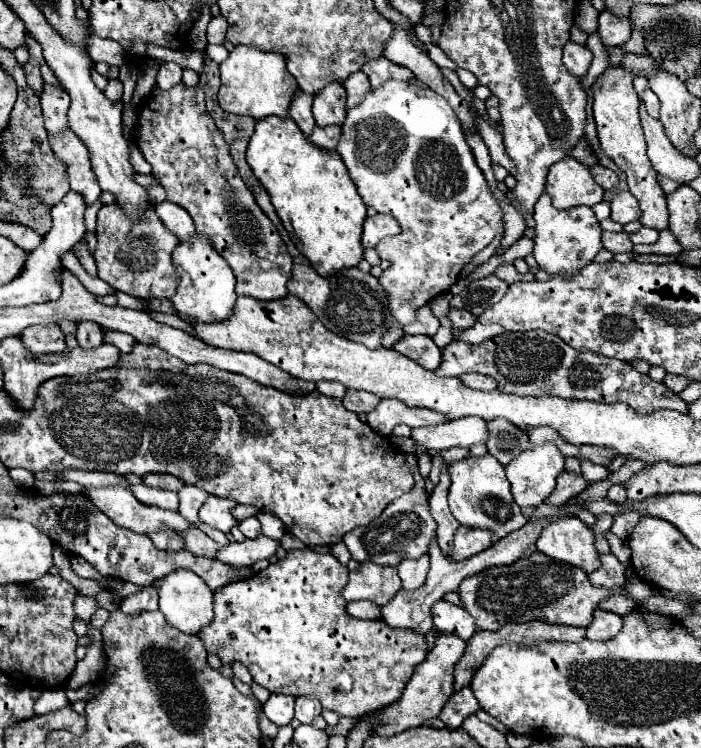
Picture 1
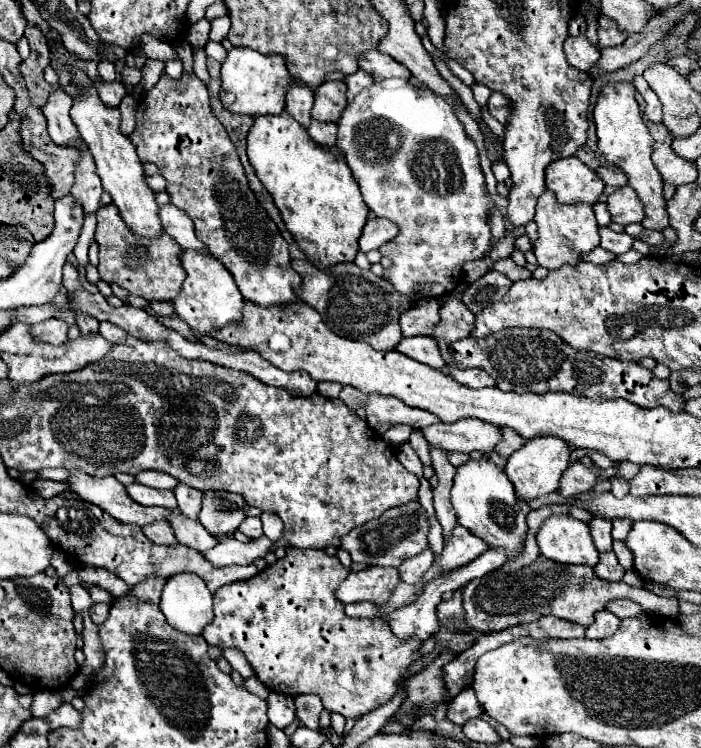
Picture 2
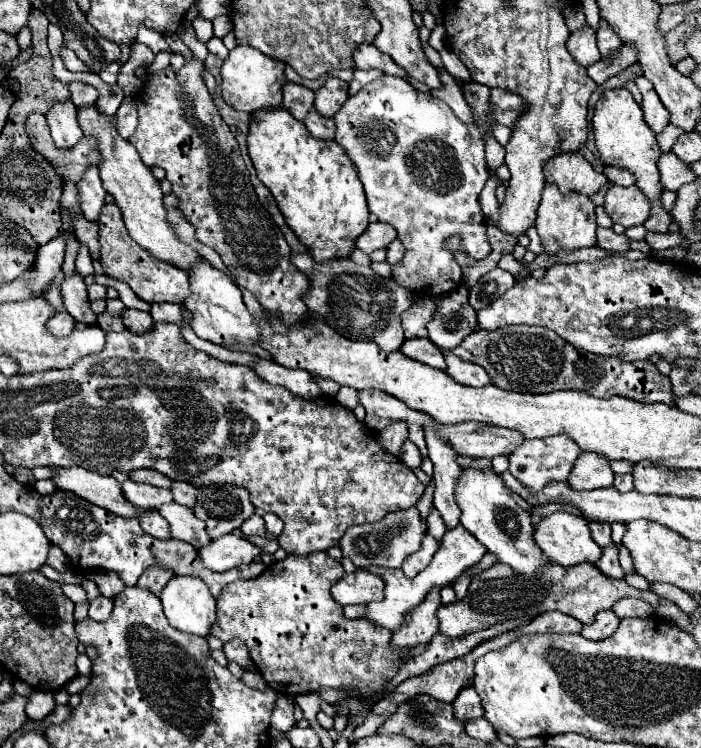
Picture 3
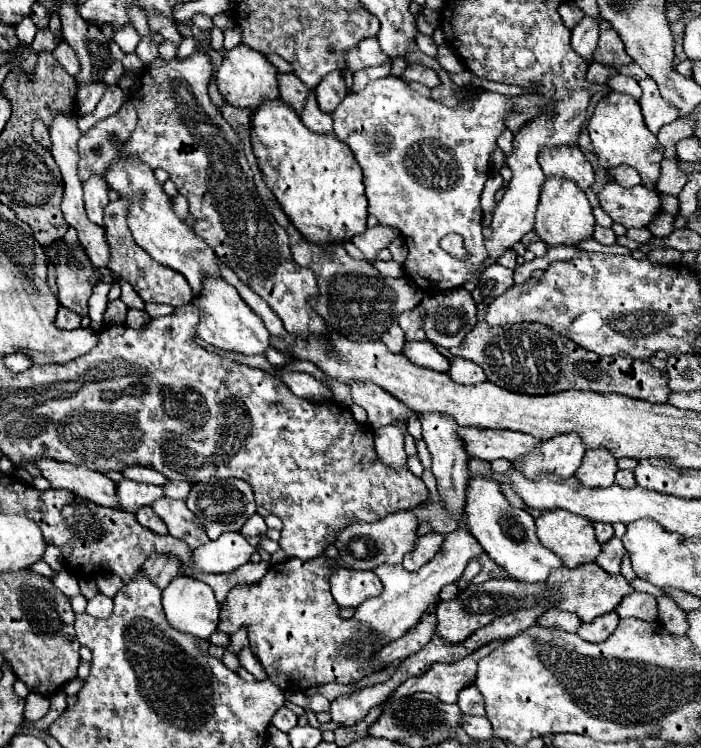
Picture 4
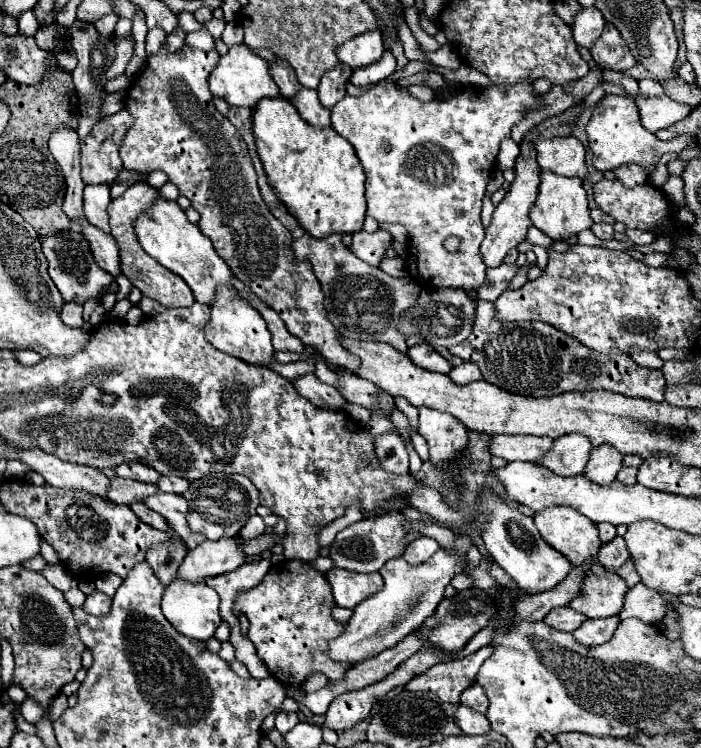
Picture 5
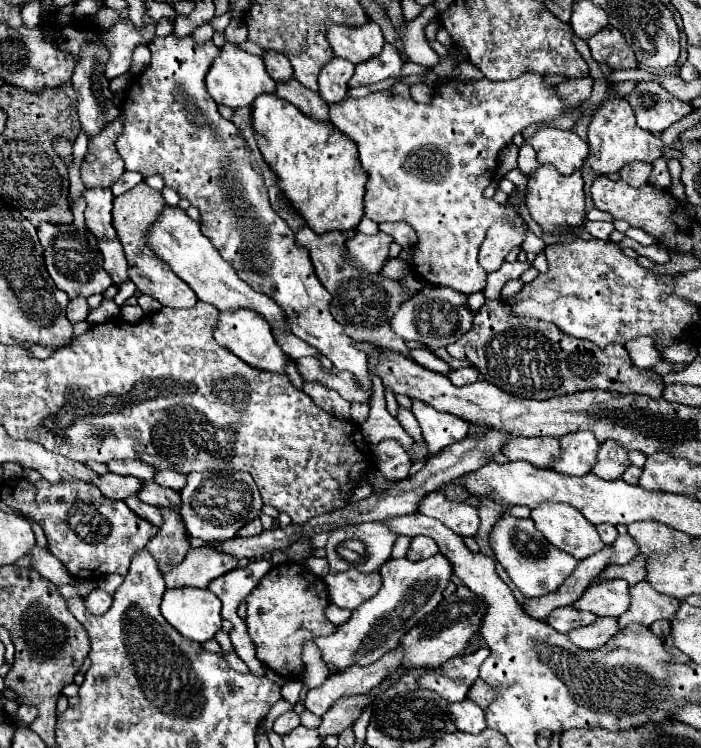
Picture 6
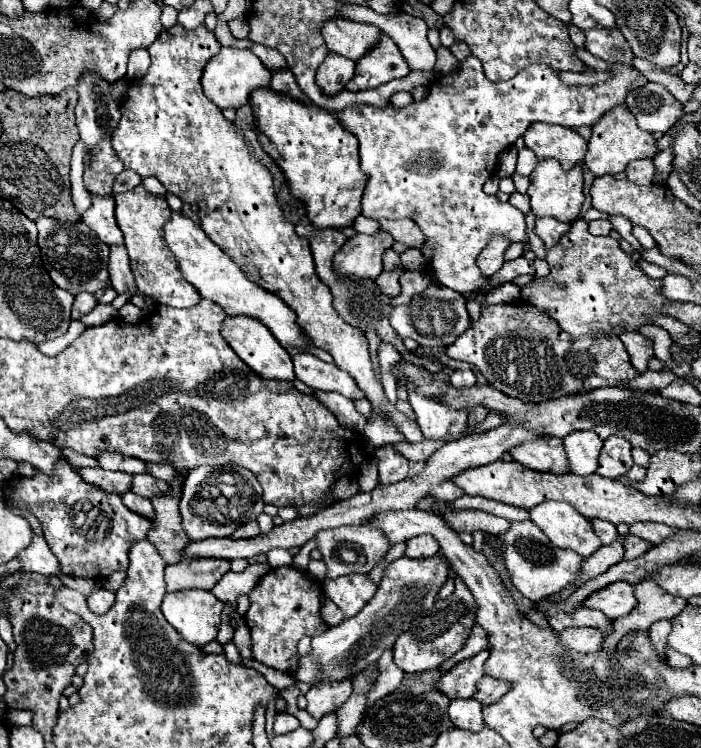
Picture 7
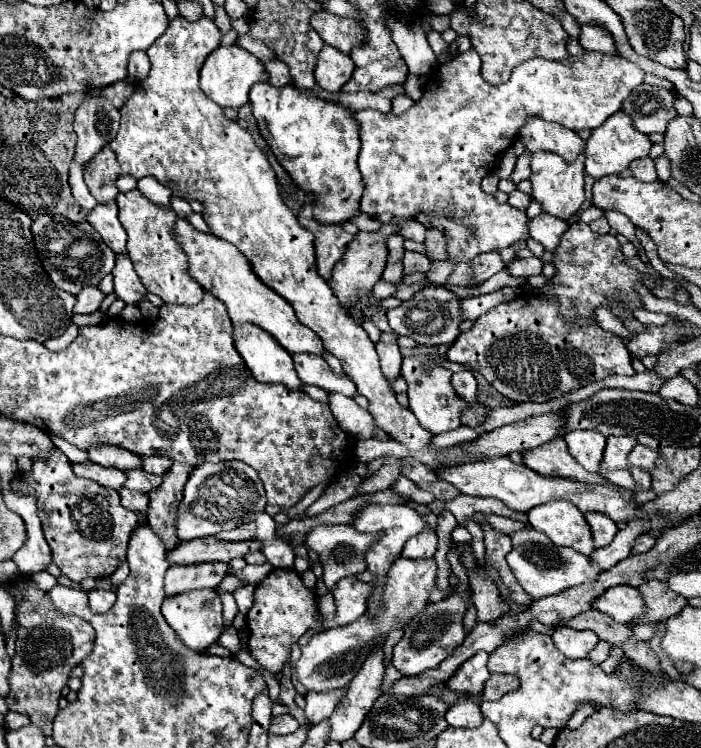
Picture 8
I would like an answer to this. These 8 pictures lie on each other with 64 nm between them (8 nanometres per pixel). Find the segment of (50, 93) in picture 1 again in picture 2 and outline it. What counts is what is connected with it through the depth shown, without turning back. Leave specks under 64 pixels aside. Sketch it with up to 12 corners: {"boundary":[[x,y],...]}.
{"boundary":[[52,92],[42,108],[48,134],[56,144],[80,138],[72,124],[74,100],[66,92]]}

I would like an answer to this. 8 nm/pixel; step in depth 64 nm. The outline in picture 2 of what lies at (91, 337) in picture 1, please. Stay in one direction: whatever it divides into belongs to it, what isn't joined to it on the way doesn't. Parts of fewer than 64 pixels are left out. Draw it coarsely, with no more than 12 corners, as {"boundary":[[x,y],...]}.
{"boundary":[[76,316],[80,334],[96,334],[92,316]]}

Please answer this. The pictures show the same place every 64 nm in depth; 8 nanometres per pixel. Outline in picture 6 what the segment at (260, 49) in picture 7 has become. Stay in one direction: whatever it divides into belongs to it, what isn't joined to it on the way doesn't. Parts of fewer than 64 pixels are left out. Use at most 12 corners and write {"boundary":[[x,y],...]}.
{"boundary":[[266,50],[262,56],[274,80],[288,80],[292,66],[280,52]]}

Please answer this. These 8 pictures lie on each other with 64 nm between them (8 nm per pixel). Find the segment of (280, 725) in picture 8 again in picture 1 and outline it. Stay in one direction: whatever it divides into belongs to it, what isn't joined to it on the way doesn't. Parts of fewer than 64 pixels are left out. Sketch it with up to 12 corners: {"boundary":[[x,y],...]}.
{"boundary":[[270,694],[264,714],[276,726],[294,718],[294,696]]}

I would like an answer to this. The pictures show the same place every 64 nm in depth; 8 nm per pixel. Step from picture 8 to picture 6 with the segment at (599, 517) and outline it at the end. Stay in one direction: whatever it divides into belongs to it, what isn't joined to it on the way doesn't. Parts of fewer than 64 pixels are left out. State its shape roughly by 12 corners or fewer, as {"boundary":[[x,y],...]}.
{"boundary":[[598,524],[596,530],[604,544],[614,544],[618,532],[612,524]]}

